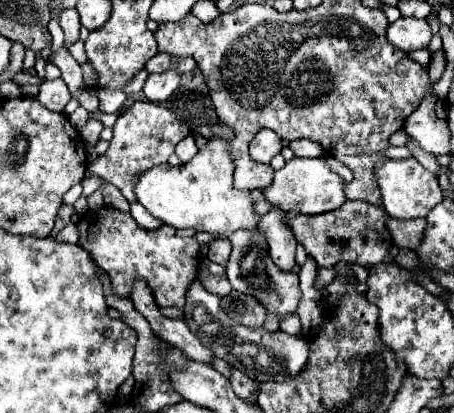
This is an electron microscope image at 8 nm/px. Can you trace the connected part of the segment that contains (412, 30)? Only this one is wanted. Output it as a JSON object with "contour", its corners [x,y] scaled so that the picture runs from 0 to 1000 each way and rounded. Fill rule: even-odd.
{"contour":[[[885,39],[855,63],[855,97],[890,126],[938,116],[947,107],[947,92],[952,92],[952,77],[938,48]]]}

